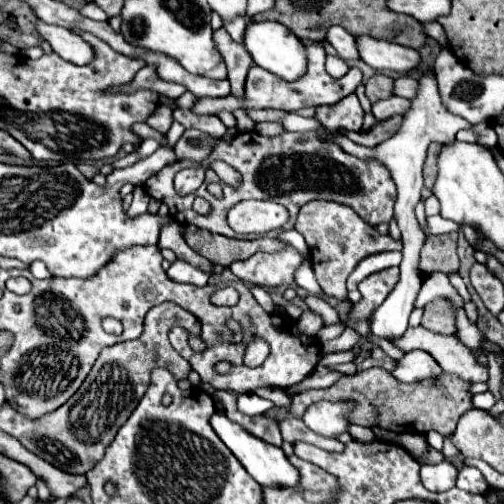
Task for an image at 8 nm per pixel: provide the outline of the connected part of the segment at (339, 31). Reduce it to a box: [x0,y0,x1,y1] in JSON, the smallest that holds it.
[326,26,358,62]

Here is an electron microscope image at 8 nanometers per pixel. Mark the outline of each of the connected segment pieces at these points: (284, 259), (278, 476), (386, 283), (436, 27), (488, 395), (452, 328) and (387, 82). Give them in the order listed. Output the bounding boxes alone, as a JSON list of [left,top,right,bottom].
[[230,246,304,286],[210,412,300,488],[349,266,400,321],[424,22,448,48],[472,392,496,410],[422,298,456,334],[366,74,394,102]]

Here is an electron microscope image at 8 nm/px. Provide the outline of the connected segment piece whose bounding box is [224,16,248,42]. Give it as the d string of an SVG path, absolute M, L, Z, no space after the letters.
M236 16L236 20L232 20L230 24L224 24L224 30L230 32L230 38L240 42L242 40L242 34L244 34L244 28L246 28L246 18L244 16Z

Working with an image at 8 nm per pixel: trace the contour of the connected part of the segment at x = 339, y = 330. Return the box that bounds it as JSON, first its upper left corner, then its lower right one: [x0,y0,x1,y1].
[317,321,347,343]

